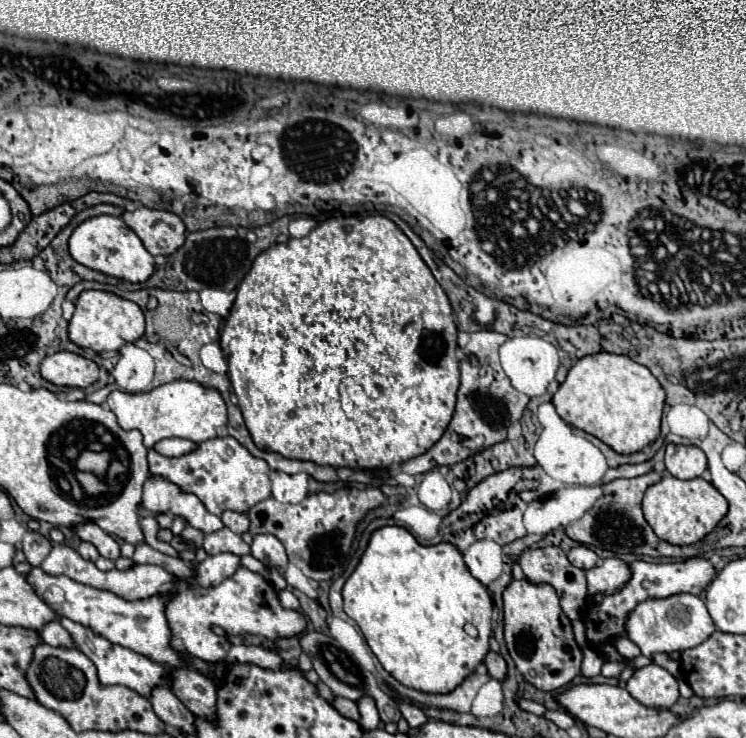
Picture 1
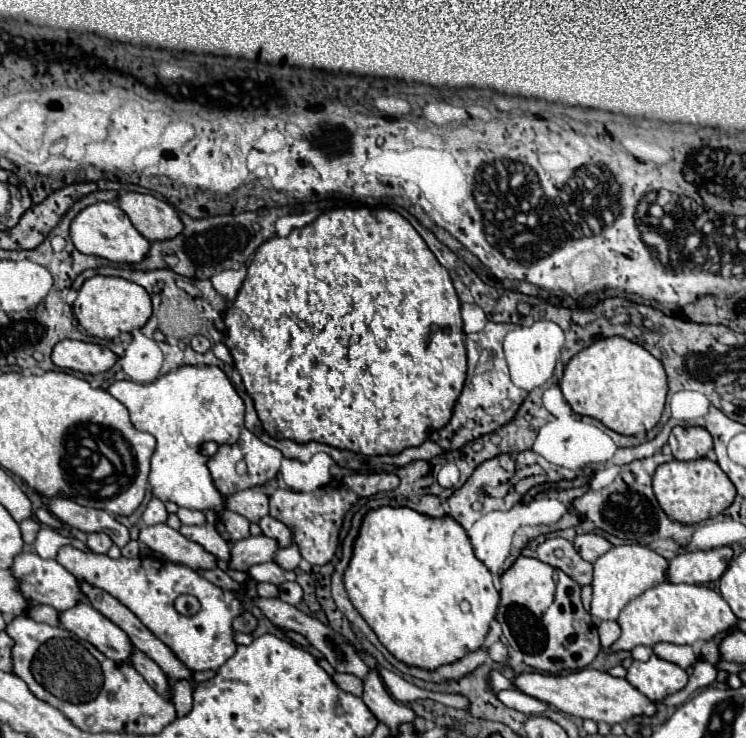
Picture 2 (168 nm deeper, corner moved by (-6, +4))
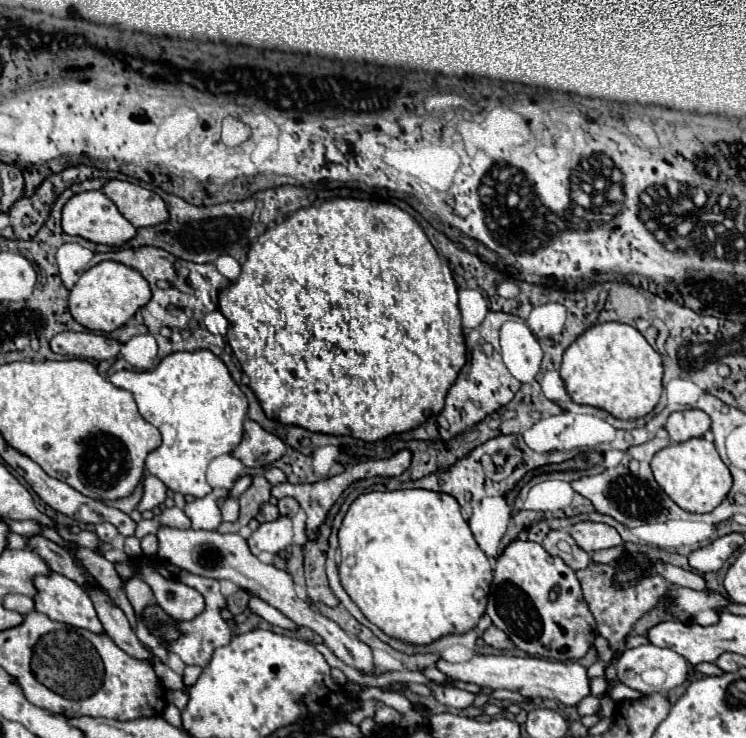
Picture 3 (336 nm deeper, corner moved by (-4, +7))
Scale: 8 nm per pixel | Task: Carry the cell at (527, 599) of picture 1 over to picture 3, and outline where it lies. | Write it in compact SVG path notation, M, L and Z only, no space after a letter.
M530 540L510 542L496 558L486 614L494 626L530 656L560 662L578 660L592 648L596 638L596 622L584 602L574 570L560 558L550 556L542 544Z

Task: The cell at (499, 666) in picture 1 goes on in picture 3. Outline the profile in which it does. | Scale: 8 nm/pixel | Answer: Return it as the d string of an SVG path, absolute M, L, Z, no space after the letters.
M490 626L490 628L482 634L482 638L484 638L486 644L490 644L490 646L494 646L494 648L498 648L498 650L512 650L512 648L514 648L512 640L510 640L500 628L496 628L496 626Z

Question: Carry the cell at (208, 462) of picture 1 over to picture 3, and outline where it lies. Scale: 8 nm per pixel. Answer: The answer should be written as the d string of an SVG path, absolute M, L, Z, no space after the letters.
M246 420L244 422L244 440L232 452L240 458L246 466L266 466L278 460L286 452L286 444L272 432L264 430L258 422Z

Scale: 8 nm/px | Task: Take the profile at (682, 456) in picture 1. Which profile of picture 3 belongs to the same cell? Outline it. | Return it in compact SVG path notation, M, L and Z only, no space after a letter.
M698 408L672 412L664 424L672 442L684 442L690 438L702 438L706 430L710 430L710 418Z

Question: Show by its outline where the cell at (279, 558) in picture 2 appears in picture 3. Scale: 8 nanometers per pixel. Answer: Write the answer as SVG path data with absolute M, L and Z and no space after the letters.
M282 498L278 502L280 514L286 514L286 516L294 516L298 512L298 508L300 508L300 504L296 502L296 498Z

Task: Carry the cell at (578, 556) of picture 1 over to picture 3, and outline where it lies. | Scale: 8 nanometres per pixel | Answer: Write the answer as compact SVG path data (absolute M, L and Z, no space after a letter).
M578 522L570 528L570 536L586 552L596 552L622 544L620 534L612 526L600 522Z

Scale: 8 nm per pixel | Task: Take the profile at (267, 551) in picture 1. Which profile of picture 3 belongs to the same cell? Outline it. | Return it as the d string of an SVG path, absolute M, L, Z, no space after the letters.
M266 502L264 506L260 506L260 512L258 512L258 516L256 516L256 520L258 522L270 522L270 520L276 520L280 516L280 512L278 512L278 508L274 506L274 504L270 504L270 502Z

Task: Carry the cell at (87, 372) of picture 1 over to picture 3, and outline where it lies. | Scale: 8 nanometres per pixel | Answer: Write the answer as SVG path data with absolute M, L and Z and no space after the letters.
M64 332L52 338L50 348L56 354L70 356L70 358L84 358L84 360L108 360L116 358L120 352L120 342L102 336L102 334L88 334L88 332Z

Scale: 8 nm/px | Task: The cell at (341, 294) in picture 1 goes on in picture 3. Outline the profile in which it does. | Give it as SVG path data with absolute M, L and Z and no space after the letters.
M337 197L324 201L320 206L311 205L296 210L280 224L268 228L252 244L238 280L220 292L218 308L230 322L226 334L228 344L242 364L242 370L250 376L250 388L254 390L266 416L280 420L282 424L302 426L312 432L354 436L366 442L376 442L394 432L412 430L444 408L446 392L466 362L458 288L452 278L452 270L448 268L448 262L438 256L418 222L390 202Z

